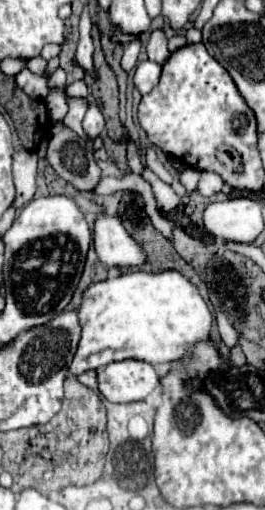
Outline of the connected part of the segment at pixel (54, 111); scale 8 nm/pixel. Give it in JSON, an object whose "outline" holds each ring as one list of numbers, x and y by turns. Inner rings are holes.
{"outline":[[49,87,49,95,45,99,47,113,53,121,61,121,67,113,67,97,63,87]]}

